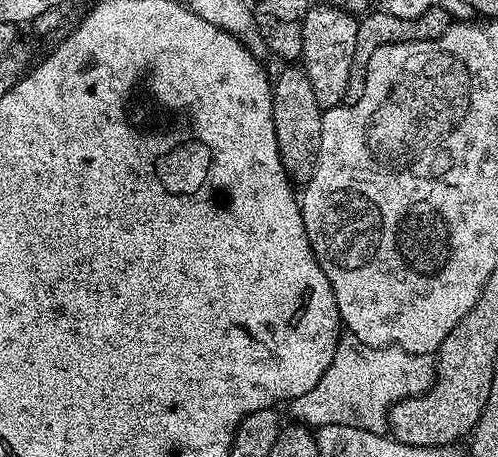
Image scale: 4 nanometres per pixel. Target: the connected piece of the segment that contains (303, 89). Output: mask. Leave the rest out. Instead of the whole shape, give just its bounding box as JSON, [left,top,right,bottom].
[272,66,323,186]

